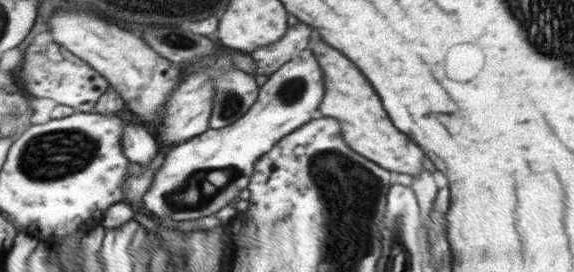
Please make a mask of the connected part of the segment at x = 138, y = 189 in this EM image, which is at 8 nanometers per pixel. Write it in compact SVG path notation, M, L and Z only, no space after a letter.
M158 154L149 167L143 167L137 163L129 162L129 171L127 171L128 180L126 180L126 189L123 193L123 201L132 204L143 200L143 196L148 192L152 178L157 174L159 168L163 166L165 154Z

